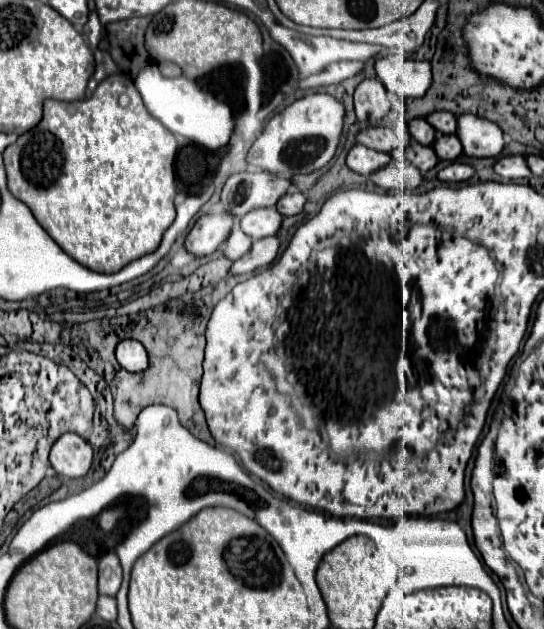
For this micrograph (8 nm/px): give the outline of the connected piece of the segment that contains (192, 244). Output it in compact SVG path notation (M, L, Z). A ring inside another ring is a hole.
M226 212L214 216L202 216L186 236L184 248L196 258L210 256L222 246L230 228L232 228L232 216Z

